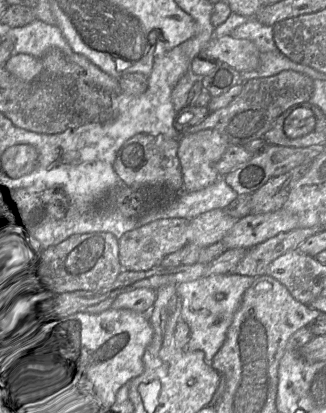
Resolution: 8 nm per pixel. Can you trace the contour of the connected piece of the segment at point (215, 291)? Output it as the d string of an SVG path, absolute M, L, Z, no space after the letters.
M218 274L200 277L194 281L176 284L176 292L181 304L181 319L190 330L189 341L183 350L202 351L204 360L211 365L212 359L223 344L227 330L246 289L255 277Z

